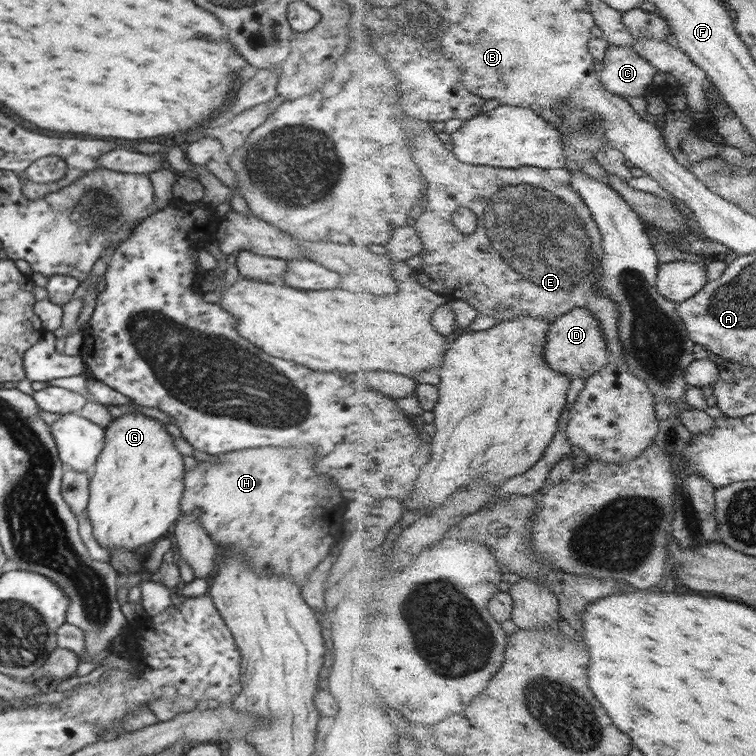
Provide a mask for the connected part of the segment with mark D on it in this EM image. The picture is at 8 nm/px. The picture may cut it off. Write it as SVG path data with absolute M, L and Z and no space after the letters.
M578 308L553 322L546 347L552 369L566 373L572 380L588 380L612 361L612 352L601 320L592 309Z

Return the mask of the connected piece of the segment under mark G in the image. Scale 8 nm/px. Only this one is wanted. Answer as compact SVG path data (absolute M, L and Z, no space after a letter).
M132 412L113 418L105 428L104 448L96 459L89 479L87 515L93 526L93 536L100 546L107 548L110 555L110 547L135 552L142 545L158 541L181 516L181 498L185 490L184 460L164 425L158 419Z

